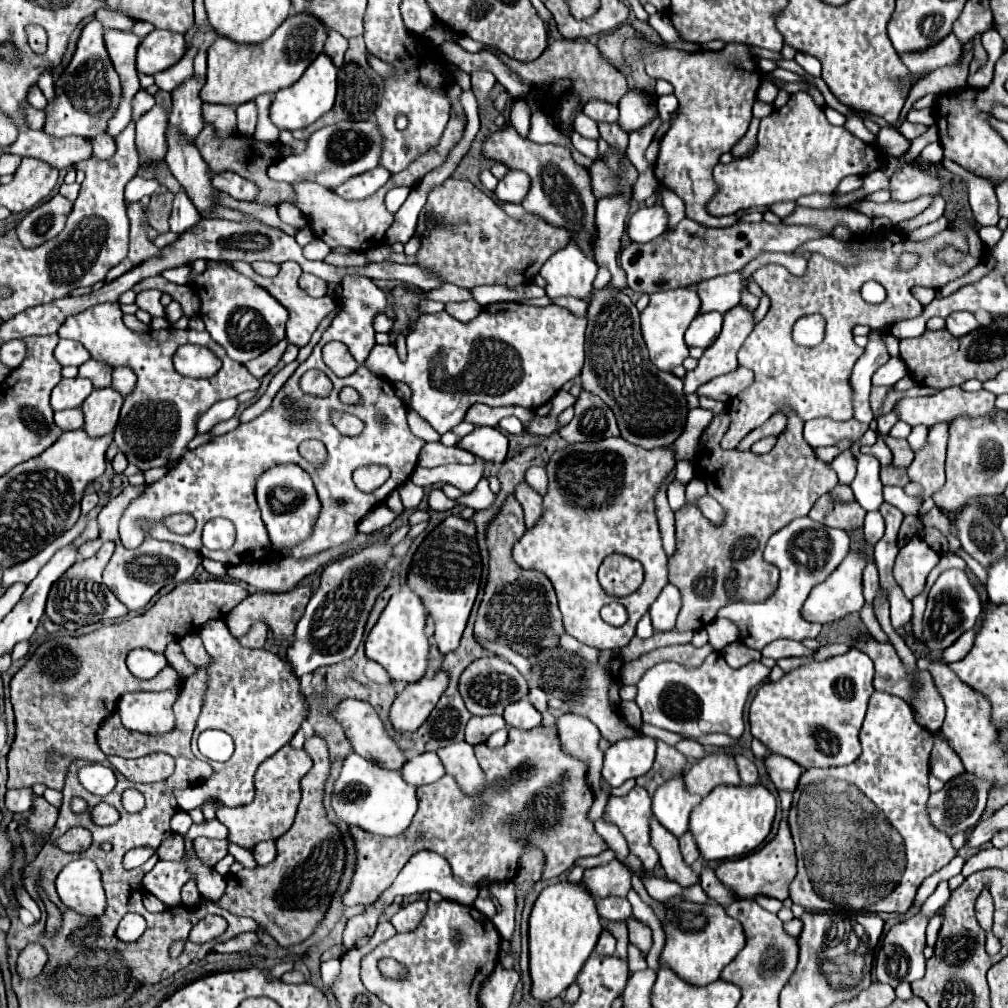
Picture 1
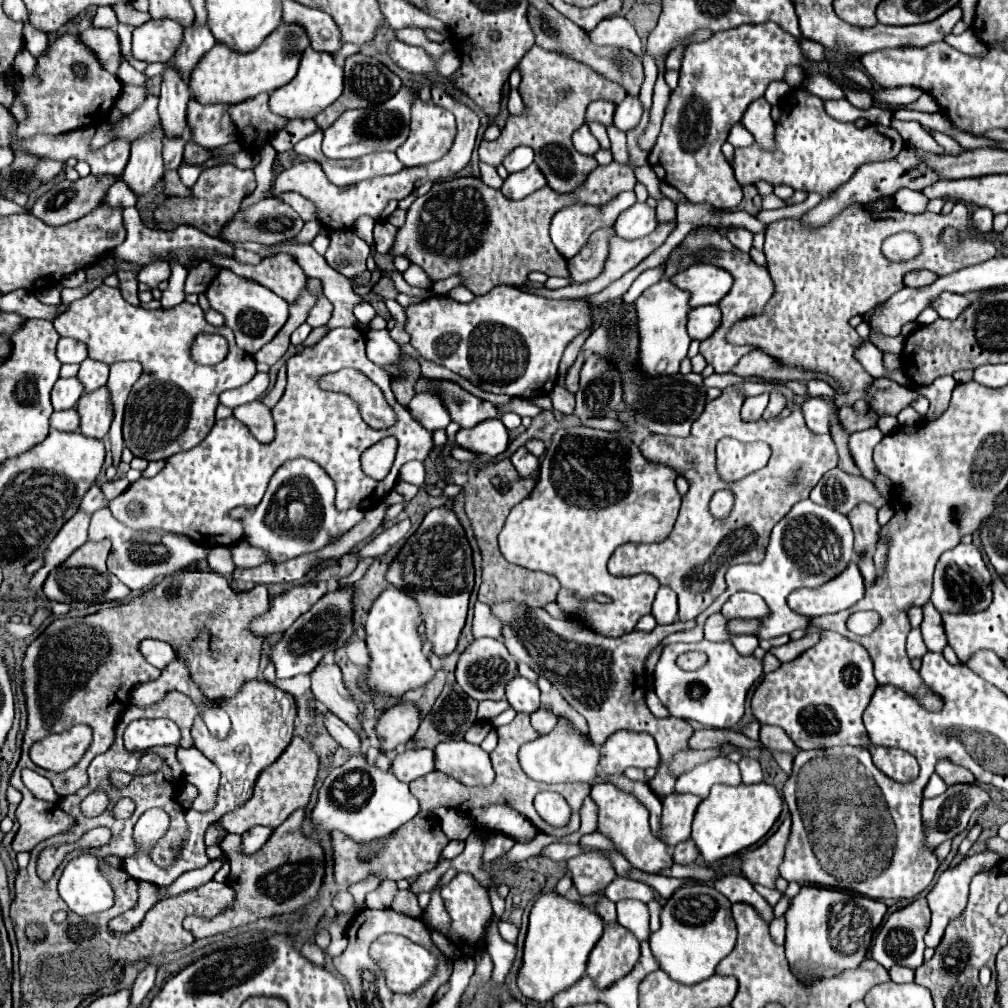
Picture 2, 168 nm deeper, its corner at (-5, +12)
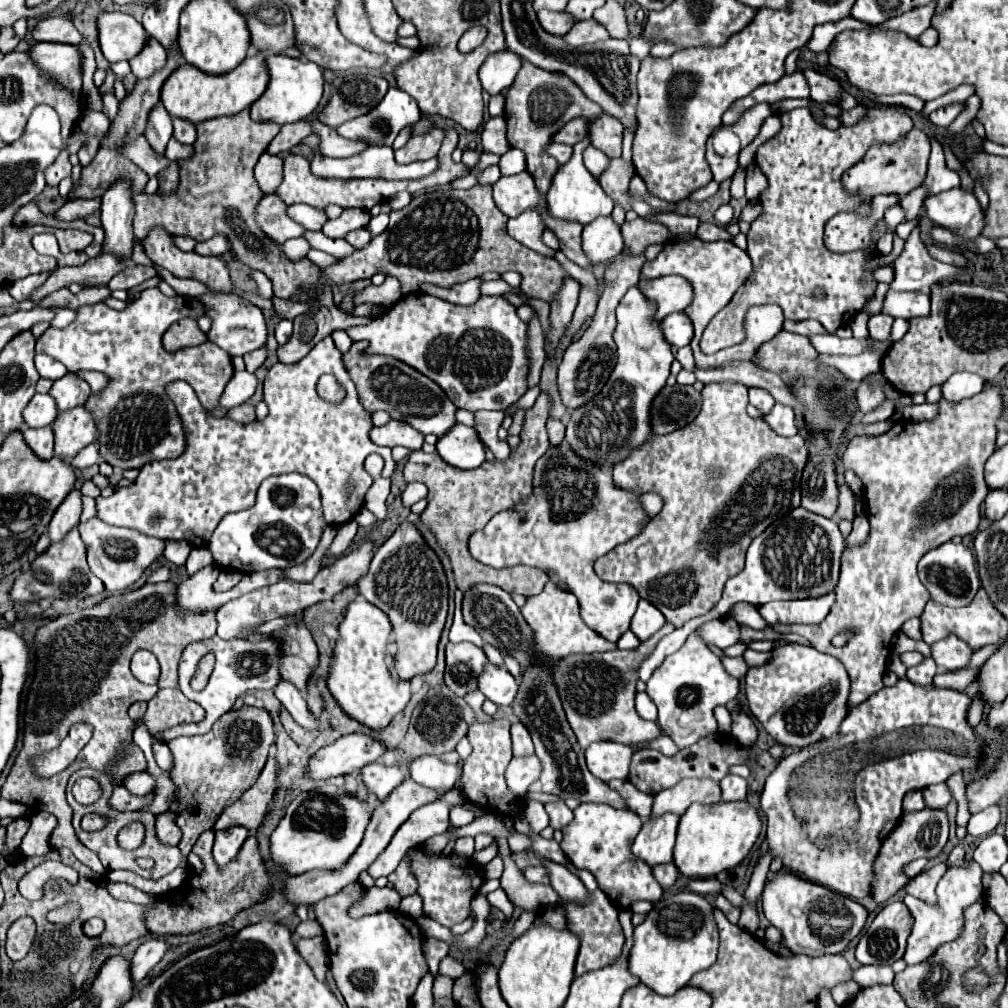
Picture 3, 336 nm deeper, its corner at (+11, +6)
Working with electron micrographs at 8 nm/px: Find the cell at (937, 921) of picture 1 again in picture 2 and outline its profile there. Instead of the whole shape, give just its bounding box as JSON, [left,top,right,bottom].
[924,852,1000,948]

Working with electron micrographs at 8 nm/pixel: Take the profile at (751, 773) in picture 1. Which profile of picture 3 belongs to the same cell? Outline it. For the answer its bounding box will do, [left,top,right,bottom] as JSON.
[720,774,746,802]

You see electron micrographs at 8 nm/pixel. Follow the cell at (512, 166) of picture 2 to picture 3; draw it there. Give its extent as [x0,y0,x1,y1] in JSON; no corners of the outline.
[500,148,526,176]

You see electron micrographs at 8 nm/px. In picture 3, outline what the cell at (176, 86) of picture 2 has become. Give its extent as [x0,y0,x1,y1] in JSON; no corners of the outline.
[128,36,166,78]

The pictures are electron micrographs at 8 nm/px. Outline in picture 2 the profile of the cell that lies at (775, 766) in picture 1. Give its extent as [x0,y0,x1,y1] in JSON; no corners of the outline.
[760,726,796,754]

